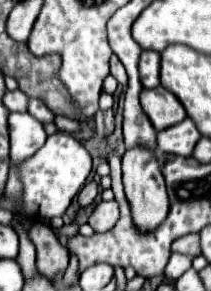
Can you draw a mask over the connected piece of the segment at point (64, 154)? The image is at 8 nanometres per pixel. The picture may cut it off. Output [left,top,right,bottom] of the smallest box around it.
[20,133,92,219]

